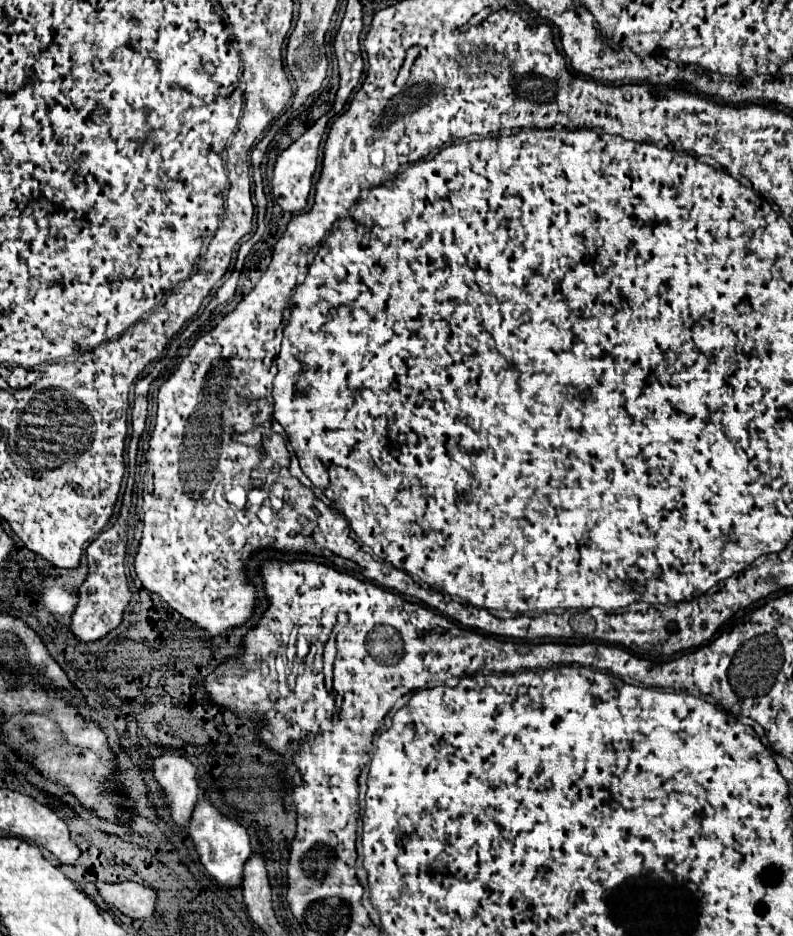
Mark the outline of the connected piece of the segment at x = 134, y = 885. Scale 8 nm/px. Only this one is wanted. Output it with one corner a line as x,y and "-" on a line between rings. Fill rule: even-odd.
96,880
96,890
104,898
108,906
114,906
122,914
134,918
134,920
144,920
154,914
156,906
156,892
138,884
138,882
100,882

